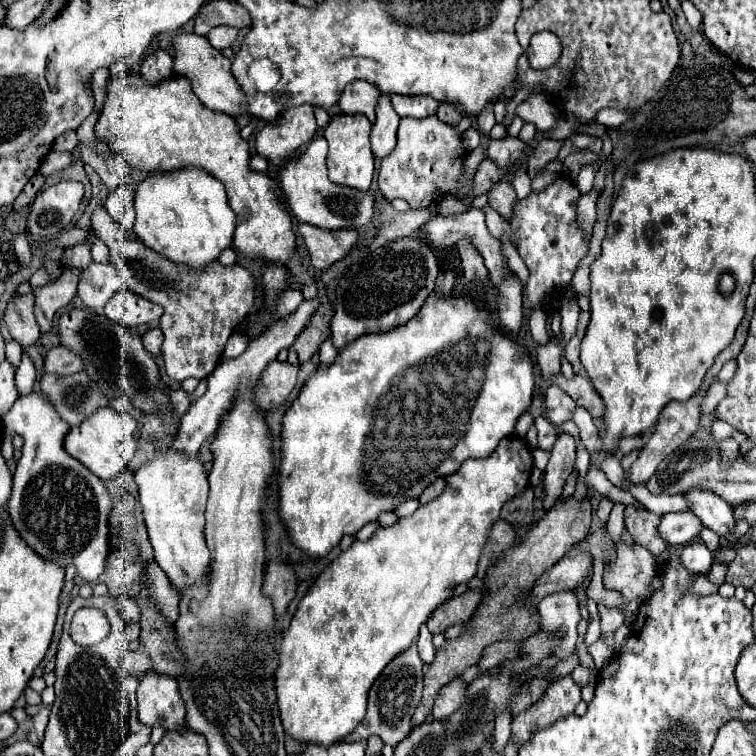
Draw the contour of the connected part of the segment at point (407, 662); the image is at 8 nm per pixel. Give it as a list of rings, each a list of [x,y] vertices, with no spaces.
[[[413,643],[409,649],[399,653],[375,679],[371,691],[369,691],[369,705],[365,719],[357,725],[357,729],[345,737],[347,743],[353,741],[365,741],[369,735],[379,735],[383,743],[397,747],[407,733],[411,733],[411,715],[415,707],[421,701],[421,689],[423,689],[423,663],[417,653],[417,645]]]

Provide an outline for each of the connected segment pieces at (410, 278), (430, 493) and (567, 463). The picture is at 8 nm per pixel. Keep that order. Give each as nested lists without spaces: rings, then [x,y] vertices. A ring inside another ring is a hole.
[[[407,237],[407,239],[397,239],[393,243],[387,243],[379,249],[369,251],[359,263],[351,265],[347,269],[347,273],[339,279],[337,289],[335,289],[335,313],[331,319],[331,341],[337,349],[341,349],[343,345],[355,341],[357,337],[365,335],[365,333],[373,333],[373,331],[391,331],[403,323],[407,323],[409,319],[413,319],[419,309],[423,307],[425,299],[433,293],[435,289],[435,279],[439,277],[441,269],[439,269],[439,261],[437,255],[433,253],[433,247],[425,241],[425,239],[417,239],[417,237]]]
[[[437,479],[437,481],[433,481],[427,489],[425,489],[425,493],[419,497],[419,501],[421,503],[429,503],[429,501],[433,501],[433,499],[437,499],[441,493],[445,491],[445,479]]]
[[[561,433],[551,449],[551,459],[545,469],[545,509],[551,509],[561,495],[565,481],[569,479],[575,463],[575,439],[569,433]]]

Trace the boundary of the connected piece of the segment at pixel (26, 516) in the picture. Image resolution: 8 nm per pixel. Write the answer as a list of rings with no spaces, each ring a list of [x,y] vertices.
[[[39,393],[19,397],[7,417],[3,417],[3,429],[7,435],[17,433],[25,439],[7,505],[19,537],[39,557],[61,567],[75,565],[79,577],[95,581],[105,571],[109,549],[107,513],[111,511],[111,497],[103,481],[63,453],[63,437],[67,435],[69,425]]]

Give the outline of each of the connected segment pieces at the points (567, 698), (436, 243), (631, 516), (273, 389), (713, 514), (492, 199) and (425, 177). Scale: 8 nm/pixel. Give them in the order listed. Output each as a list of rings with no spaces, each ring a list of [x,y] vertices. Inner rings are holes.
[[[571,675],[561,677],[549,685],[545,695],[535,705],[531,705],[531,709],[519,713],[511,721],[511,735],[515,737],[517,745],[523,745],[523,741],[531,739],[531,733],[555,723],[559,717],[571,715],[579,701],[581,687],[573,681]]]
[[[471,207],[469,211],[465,213],[457,213],[457,215],[435,215],[431,221],[427,221],[427,225],[423,225],[423,233],[427,237],[427,241],[433,245],[433,247],[451,247],[455,245],[459,239],[469,239],[477,251],[483,255],[485,259],[485,267],[489,269],[489,275],[491,275],[491,283],[493,285],[499,285],[505,277],[505,273],[509,271],[507,263],[505,263],[505,257],[501,255],[501,243],[499,239],[491,237],[487,227],[485,227],[485,215],[481,209],[475,209]]]
[[[627,505],[625,509],[625,527],[631,533],[633,541],[645,547],[647,551],[651,551],[653,555],[661,555],[663,551],[669,549],[669,543],[659,535],[657,529],[659,523],[661,523],[661,515],[651,513],[645,507]]]
[[[271,361],[265,367],[263,375],[259,377],[257,389],[253,393],[253,401],[257,403],[257,407],[261,411],[269,411],[269,409],[283,405],[283,401],[295,387],[297,373],[299,373],[299,369],[291,367],[289,363]]]
[[[689,489],[683,495],[691,511],[701,519],[705,527],[713,529],[717,535],[729,537],[731,529],[735,527],[735,519],[733,519],[733,507],[723,497],[707,489]]]
[[[499,179],[499,181],[493,181],[491,189],[487,191],[487,197],[489,197],[489,205],[501,213],[503,219],[511,219],[511,213],[513,213],[513,205],[515,205],[515,191],[513,187]]]
[[[435,115],[415,121],[411,117],[403,117],[397,133],[395,151],[381,161],[377,183],[379,191],[387,201],[405,199],[413,209],[429,207],[439,197],[439,183],[445,181],[447,175],[447,193],[457,187],[457,179],[465,165],[465,151],[461,145],[461,135],[457,135],[453,125],[443,125]]]

